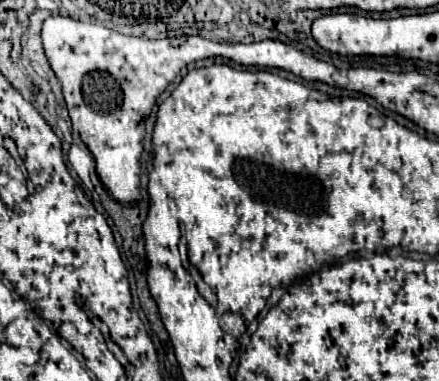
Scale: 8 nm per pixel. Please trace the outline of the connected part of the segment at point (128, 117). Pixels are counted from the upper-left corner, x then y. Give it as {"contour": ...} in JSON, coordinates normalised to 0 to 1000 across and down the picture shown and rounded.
{"contour":[[[114,42],[96,68],[96,110],[105,152],[141,220],[146,262],[169,341],[219,415],[219,451],[246,509],[282,535],[319,525],[319,430],[328,315],[346,294],[355,257],[433,163],[510,147],[556,173],[610,173],[656,184],[692,210],[729,210],[761,220],[761,173],[674,131],[638,105],[601,105],[579,115],[487,110],[460,94],[410,94],[401,105],[337,105],[282,94],[264,79],[196,63],[155,42]]]}

